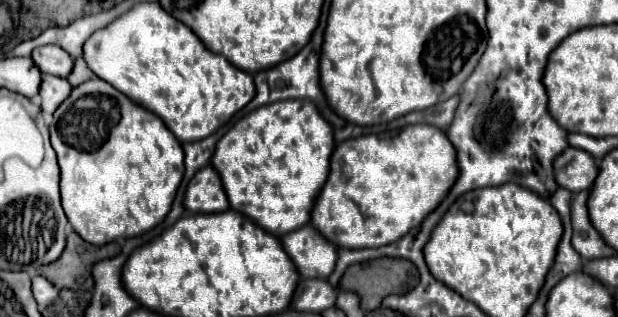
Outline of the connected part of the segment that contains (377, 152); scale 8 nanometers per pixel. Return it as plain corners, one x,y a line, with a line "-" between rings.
408,125
392,137
346,139
332,153
330,175
316,199
312,225
328,241
346,249
394,243
442,203
456,173
456,149
446,133
432,125

